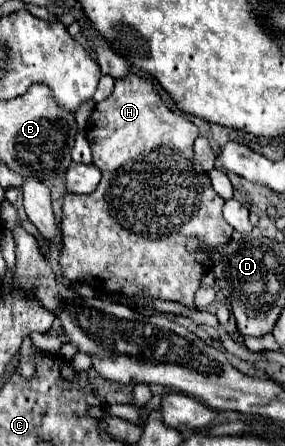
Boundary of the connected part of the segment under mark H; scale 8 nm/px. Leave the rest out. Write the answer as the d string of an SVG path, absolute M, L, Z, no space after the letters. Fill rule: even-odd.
M130 73L122 79L116 79L112 95L108 99L104 99L102 103L98 103L90 115L90 135L88 135L88 125L86 125L86 139L90 141L92 157L94 157L92 163L96 167L100 167L100 171L102 171L100 185L96 187L96 191L92 191L88 195L70 195L70 193L64 195L64 203L62 203L62 253L60 253L60 267L62 267L64 277L68 277L70 281L88 283L96 289L96 293L120 293L120 295L144 293L144 295L154 297L154 299L168 299L168 301L178 301L186 307L194 307L194 293L200 287L200 279L210 271L210 259L200 259L198 253L212 253L216 247L226 245L230 241L232 231L234 231L222 217L224 199L212 189L208 175L202 171L202 167L192 157L192 145L194 145L196 137L198 137L198 127L192 121L188 121L186 117L170 111L148 79L144 79L138 73ZM188 239L202 241L206 245L206 251L186 251Z

